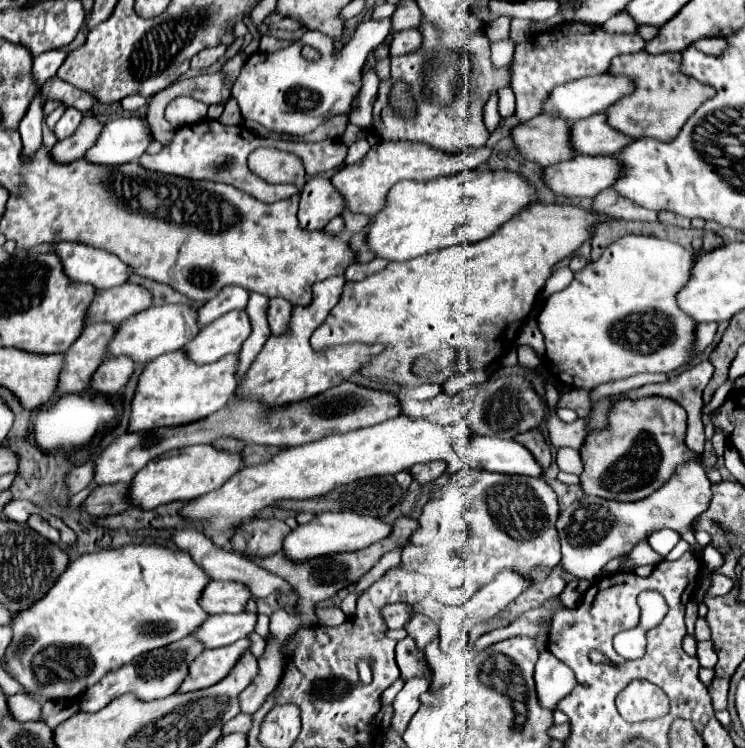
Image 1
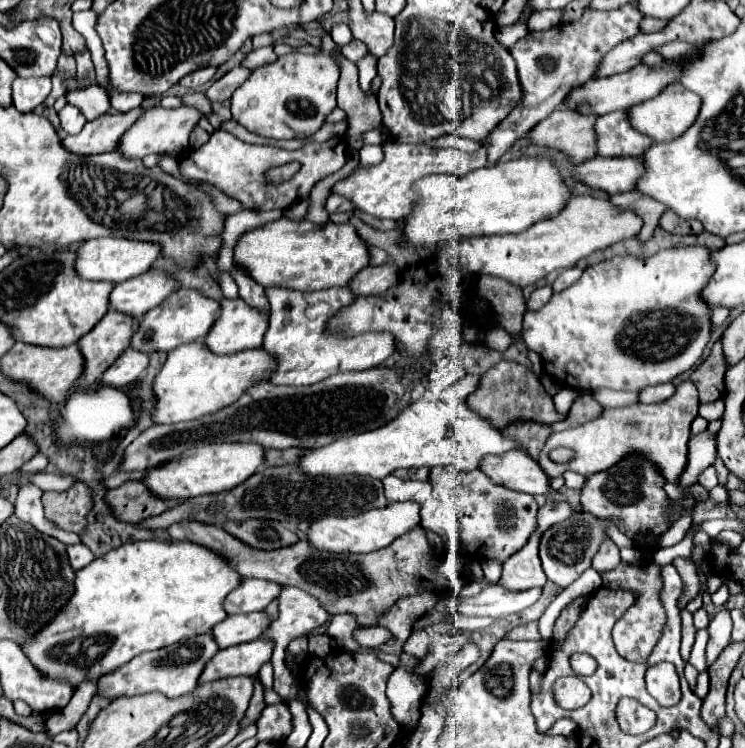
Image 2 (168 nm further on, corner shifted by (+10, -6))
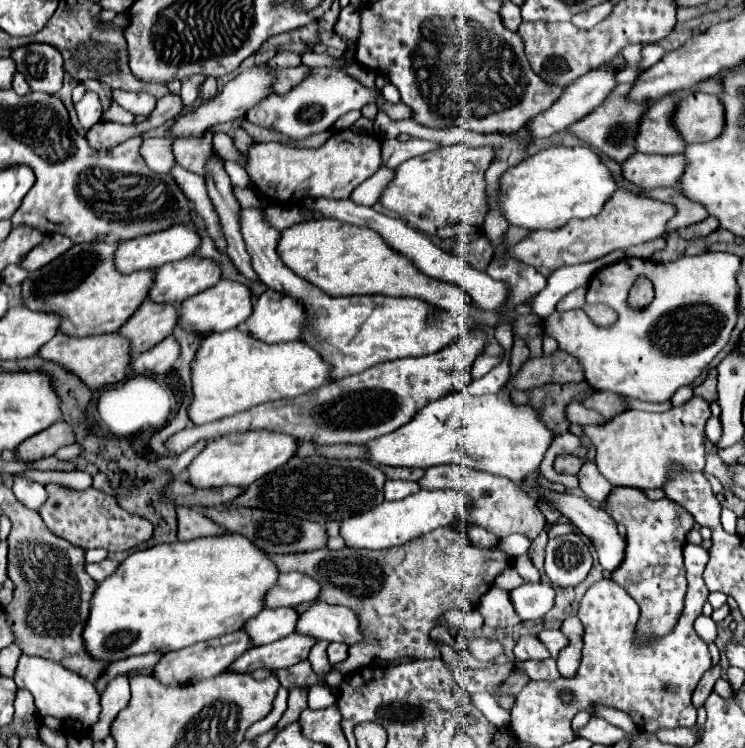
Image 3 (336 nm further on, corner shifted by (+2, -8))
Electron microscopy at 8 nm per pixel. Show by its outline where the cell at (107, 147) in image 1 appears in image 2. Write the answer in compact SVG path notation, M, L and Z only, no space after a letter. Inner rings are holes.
M152 106L122 136L118 152L132 156L132 158L144 158L146 154L156 154L156 152L184 152L184 150L188 150L188 138L192 134L192 130L198 126L202 116L204 114L194 106L180 106L180 108L172 108L172 110L166 110L162 106Z

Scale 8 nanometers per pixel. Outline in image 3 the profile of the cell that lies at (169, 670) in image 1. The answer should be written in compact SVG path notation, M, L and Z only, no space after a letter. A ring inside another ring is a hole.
M238 630L238 632L230 632L226 636L220 636L220 638L214 638L214 640L206 640L202 644L192 644L190 648L180 648L180 650L174 650L174 652L166 652L160 662L154 666L152 670L152 676L156 680L160 680L160 684L166 684L166 686L180 686L180 684L194 684L194 682L200 682L200 680L206 680L206 678L214 678L218 674L222 674L246 648L250 648L250 640L246 636L244 630Z

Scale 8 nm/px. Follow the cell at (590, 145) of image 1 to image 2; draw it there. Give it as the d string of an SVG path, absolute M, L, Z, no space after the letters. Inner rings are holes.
M628 110L598 116L598 152L602 156L642 156L654 142L632 128Z

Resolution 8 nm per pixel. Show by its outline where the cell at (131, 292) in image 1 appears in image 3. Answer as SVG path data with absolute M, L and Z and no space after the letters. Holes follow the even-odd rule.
M188 256L154 270L154 280L146 300L166 300L166 304L176 304L218 284L218 280L220 268L216 262Z

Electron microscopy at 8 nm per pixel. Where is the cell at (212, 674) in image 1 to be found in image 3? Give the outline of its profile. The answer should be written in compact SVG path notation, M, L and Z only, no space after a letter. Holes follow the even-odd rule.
M290 634L272 644L248 648L242 656L238 656L238 660L234 660L234 664L230 664L228 672L250 674L258 668L268 668L268 670L290 668L290 666L306 660L308 652L314 644L316 644L316 640L310 636Z

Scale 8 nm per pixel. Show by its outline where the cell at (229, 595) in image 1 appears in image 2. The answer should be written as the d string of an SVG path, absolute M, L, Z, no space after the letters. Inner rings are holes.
M244 578L238 590L230 592L226 598L228 614L248 614L256 610L264 610L272 600L278 598L282 586L278 582L260 580L260 578Z

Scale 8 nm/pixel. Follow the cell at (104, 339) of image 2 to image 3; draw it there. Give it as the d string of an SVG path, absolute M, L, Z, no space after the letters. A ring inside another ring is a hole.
M148 300L118 330L130 342L130 358L150 350L176 326L176 304L150 304Z

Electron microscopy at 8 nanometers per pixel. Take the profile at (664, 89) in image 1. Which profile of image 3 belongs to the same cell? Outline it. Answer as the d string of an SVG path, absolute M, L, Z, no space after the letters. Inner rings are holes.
M692 92L680 98L672 114L672 124L686 144L708 142L722 134L724 108L718 96Z

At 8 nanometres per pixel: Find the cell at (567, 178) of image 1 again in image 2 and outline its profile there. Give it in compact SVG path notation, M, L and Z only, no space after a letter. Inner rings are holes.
M596 156L590 162L582 162L576 166L576 176L608 194L618 194L636 188L638 180L644 174L644 158L632 156L616 156L604 158Z

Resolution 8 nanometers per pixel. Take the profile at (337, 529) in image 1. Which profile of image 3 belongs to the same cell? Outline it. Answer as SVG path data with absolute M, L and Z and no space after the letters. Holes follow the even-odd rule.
M420 490L412 496L408 496L406 500L382 502L380 506L364 512L364 514L342 520L340 536L344 538L348 548L386 550L386 548L402 546L402 544L406 544L418 536L424 536L440 526L450 526L458 518L456 506L460 502L466 502L466 506L468 506L470 498L458 490Z

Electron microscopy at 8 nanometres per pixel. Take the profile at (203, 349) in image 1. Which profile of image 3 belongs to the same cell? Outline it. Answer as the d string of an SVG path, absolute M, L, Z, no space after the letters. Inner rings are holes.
M266 290L252 306L252 314L244 322L244 330L266 344L296 340L304 322L304 308L294 304L290 296Z

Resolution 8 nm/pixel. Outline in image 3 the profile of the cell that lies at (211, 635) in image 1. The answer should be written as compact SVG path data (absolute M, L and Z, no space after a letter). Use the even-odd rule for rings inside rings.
M264 608L258 616L246 622L246 634L254 646L270 644L278 638L284 638L294 632L296 626L296 610L294 608Z

